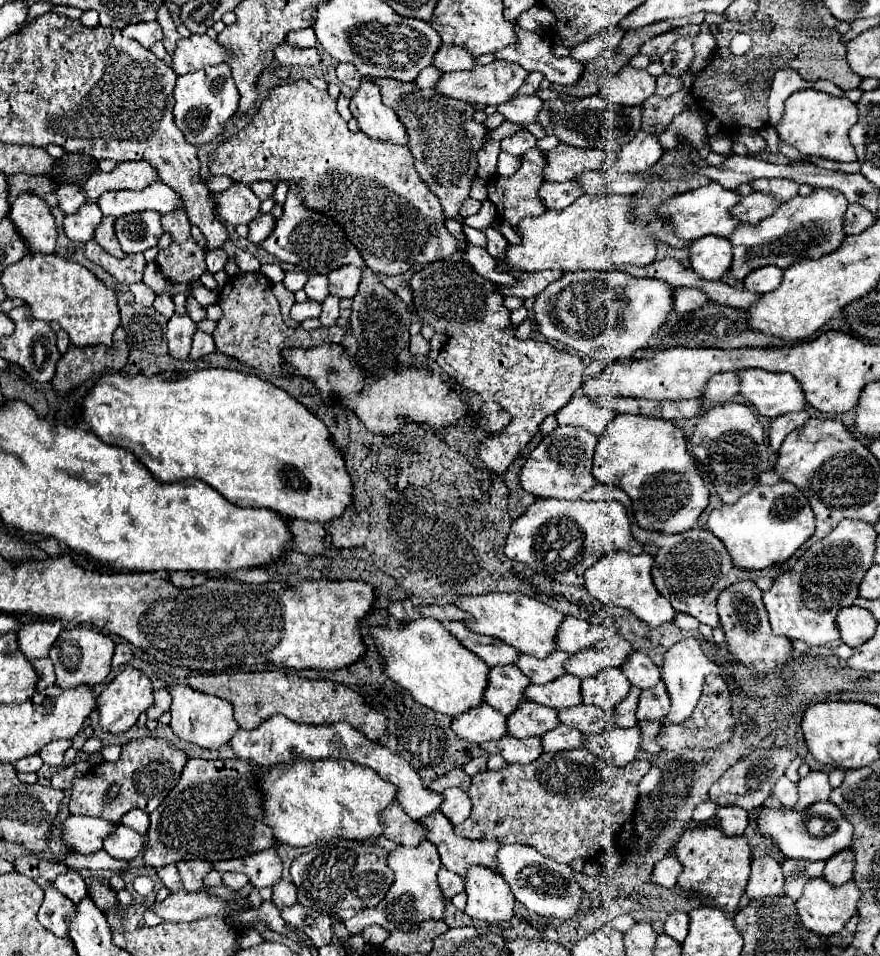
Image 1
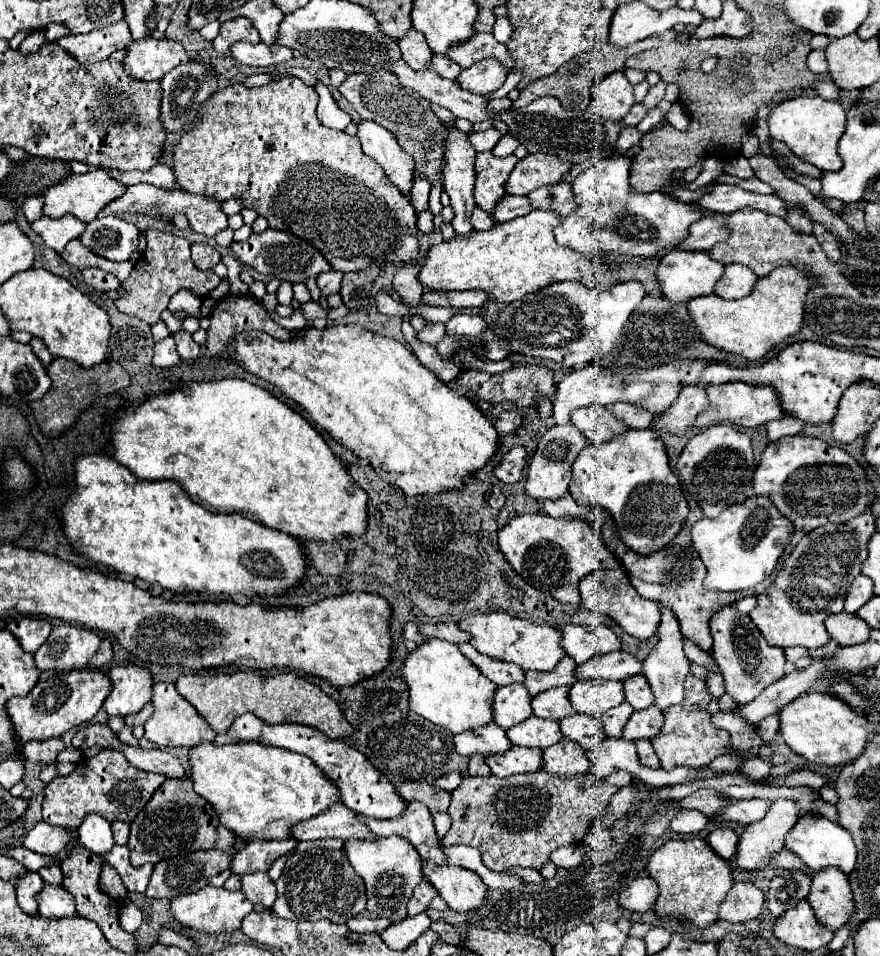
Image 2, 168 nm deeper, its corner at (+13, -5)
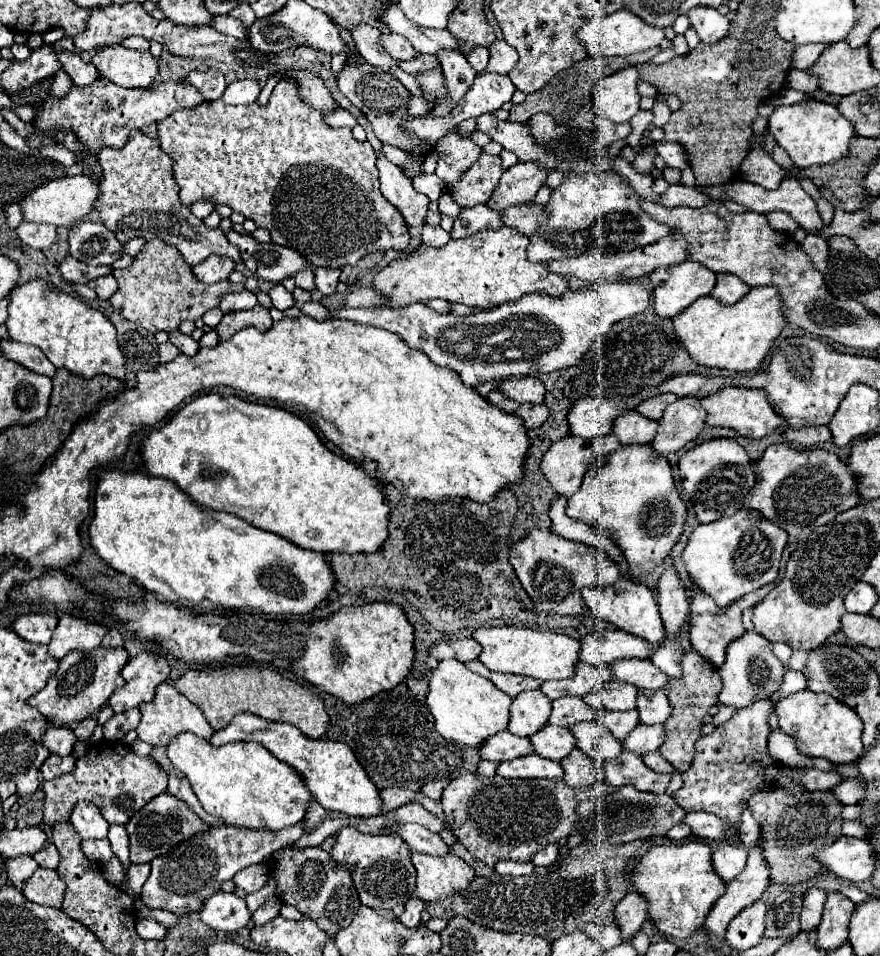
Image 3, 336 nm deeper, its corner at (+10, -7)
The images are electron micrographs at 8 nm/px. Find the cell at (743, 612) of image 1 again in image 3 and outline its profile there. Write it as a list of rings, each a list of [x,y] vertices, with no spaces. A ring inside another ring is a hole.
[[[743,632],[743,636],[739,636],[737,640],[733,640],[727,646],[725,662],[719,668],[719,674],[723,680],[723,690],[719,692],[719,702],[735,706],[735,708],[745,708],[745,706],[753,704],[755,700],[773,696],[781,688],[785,666],[773,654],[771,642],[767,638],[763,638],[757,632]]]

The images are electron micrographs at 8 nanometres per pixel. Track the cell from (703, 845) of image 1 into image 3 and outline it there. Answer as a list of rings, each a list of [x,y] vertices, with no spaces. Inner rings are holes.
[[[689,842],[651,848],[635,866],[633,886],[649,900],[649,916],[661,934],[689,938],[703,928],[711,906],[723,896],[727,884],[713,870],[711,848],[703,842]]]

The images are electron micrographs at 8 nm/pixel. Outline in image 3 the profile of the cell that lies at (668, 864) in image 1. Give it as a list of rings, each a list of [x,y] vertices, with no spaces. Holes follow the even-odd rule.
[[[629,892],[617,906],[615,906],[615,920],[621,928],[623,940],[631,940],[631,936],[641,928],[647,920],[647,898],[639,892]]]

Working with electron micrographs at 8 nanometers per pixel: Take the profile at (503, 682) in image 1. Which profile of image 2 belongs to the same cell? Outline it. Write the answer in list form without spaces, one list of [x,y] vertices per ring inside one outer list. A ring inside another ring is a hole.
[[[510,684],[510,686],[500,686],[496,688],[494,696],[494,722],[508,730],[526,718],[534,716],[534,710],[530,706],[532,696],[528,694],[528,688],[524,684]]]

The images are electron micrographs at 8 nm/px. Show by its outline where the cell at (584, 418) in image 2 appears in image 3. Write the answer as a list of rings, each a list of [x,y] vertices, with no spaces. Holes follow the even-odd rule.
[[[627,410],[613,420],[611,434],[617,436],[621,444],[647,444],[653,442],[655,430],[657,430],[657,422],[651,422],[639,416],[637,412]]]

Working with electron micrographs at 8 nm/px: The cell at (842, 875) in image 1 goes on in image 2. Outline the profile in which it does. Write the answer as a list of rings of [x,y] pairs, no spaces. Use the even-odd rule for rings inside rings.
[[[826,868],[814,874],[808,904],[812,906],[816,920],[828,930],[836,932],[852,918],[854,898],[848,878],[838,868]]]

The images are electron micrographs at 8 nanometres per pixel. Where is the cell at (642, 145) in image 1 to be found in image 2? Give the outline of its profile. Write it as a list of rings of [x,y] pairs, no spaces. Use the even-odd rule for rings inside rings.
[[[626,154],[598,160],[572,182],[576,210],[562,218],[556,226],[556,242],[576,250],[580,256],[624,254],[624,256],[654,256],[664,254],[676,242],[688,236],[692,222],[702,218],[702,212],[692,210],[696,204],[682,204],[670,194],[634,192],[630,188],[630,158]]]

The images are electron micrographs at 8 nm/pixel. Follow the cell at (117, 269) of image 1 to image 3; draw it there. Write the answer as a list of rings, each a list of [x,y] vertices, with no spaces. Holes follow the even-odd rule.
[[[113,276],[95,278],[95,280],[91,280],[87,286],[93,288],[93,290],[97,292],[97,296],[103,298],[103,300],[109,300],[109,298],[115,294],[115,290],[117,290],[117,282],[115,282]]]

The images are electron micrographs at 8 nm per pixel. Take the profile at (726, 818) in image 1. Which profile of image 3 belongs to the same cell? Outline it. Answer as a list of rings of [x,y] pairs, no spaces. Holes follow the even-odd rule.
[[[725,842],[713,852],[713,868],[725,882],[731,882],[743,870],[745,860],[747,860],[747,848],[743,844]]]

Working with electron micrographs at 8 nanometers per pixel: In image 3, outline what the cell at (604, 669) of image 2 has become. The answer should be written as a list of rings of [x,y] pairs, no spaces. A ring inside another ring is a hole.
[[[625,658],[625,660],[615,660],[611,664],[613,678],[619,682],[633,684],[637,688],[663,688],[667,684],[667,676],[659,672],[651,664],[649,658]]]

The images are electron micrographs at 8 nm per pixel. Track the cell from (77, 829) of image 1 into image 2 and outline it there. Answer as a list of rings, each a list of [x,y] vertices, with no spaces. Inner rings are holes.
[[[46,822],[36,824],[22,840],[22,846],[36,852],[36,854],[44,854],[44,856],[58,856],[62,850],[68,850],[68,846],[72,848],[76,840],[70,840],[68,830],[58,828],[58,826],[50,826]]]

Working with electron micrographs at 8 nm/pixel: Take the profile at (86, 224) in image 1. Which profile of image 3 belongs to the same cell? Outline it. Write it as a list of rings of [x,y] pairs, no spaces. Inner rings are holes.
[[[21,222],[17,226],[17,236],[23,240],[23,244],[47,250],[57,242],[57,228],[51,224],[37,224],[37,222]]]

